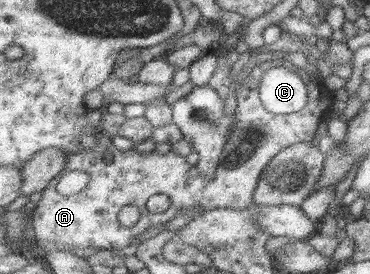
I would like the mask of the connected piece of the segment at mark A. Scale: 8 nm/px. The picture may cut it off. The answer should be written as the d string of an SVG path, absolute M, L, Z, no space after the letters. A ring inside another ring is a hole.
M275 58L255 65L249 72L249 75L244 79L244 82L236 93L236 98L232 102L237 123L231 132L231 139L228 141L227 147L223 150L223 154L219 158L219 167L215 174L215 179L208 180L202 176L199 168L192 164L188 164L185 156L170 150L165 154L157 154L155 152L138 152L132 150L120 150L115 144L110 143L100 145L96 142L92 151L82 149L78 154L72 156L66 163L63 173L72 172L72 170L85 170L91 173L90 184L78 194L74 196L64 196L57 189L58 178L52 179L52 182L36 197L36 208L34 211L33 228L36 240L39 247L46 248L50 254L53 252L70 252L65 251L63 247L69 248L94 248L94 249L112 249L120 250L134 243L135 238L146 232L147 230L161 229L163 226L172 221L180 213L206 213L218 208L231 209L234 211L242 211L250 208L254 201L255 190L257 189L262 171L267 167L267 164L277 155L280 154L286 147L292 145L318 140L318 134L321 123L324 121L324 116L331 110L336 92L327 87L320 79L314 79L309 75L306 68L292 67L301 77L307 82L309 88L308 104L300 111L288 115L270 113L264 106L260 94L260 83L268 70L272 67L279 66L281 61ZM111 152L113 159L109 164L104 160L104 154ZM150 196L167 196L171 199L170 206L161 210L157 214L148 212L146 202ZM134 205L139 207L141 217L138 223L131 228L125 228L118 220L118 214L124 206Z

